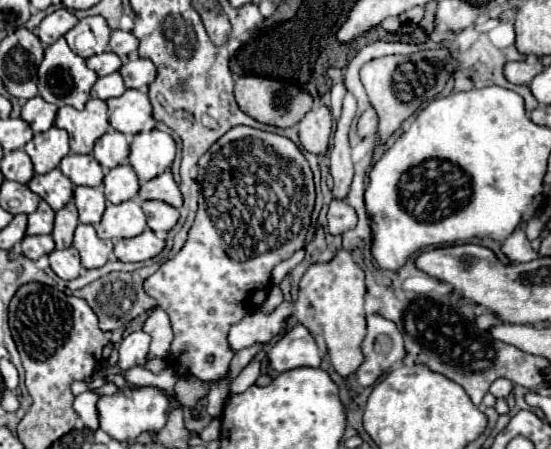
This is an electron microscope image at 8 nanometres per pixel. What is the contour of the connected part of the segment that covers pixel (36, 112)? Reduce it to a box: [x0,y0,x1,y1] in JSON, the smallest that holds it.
[21,97,57,133]

